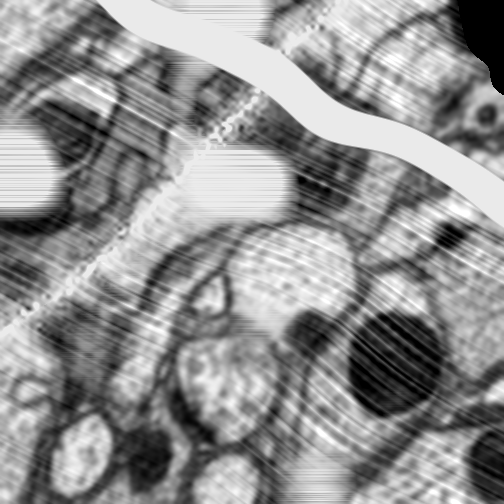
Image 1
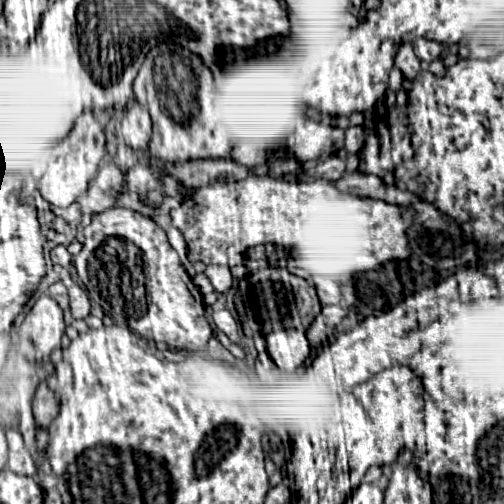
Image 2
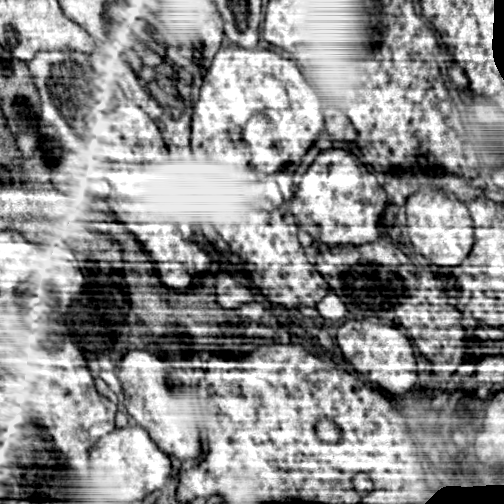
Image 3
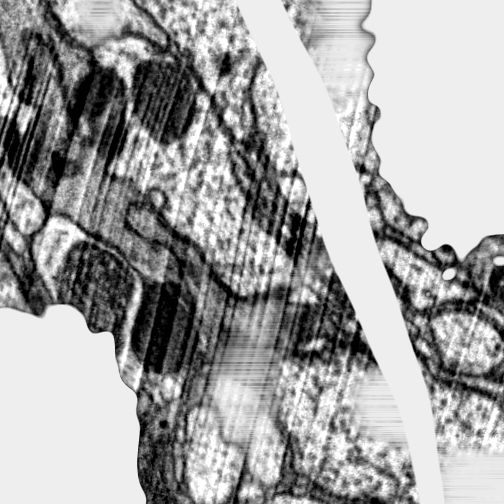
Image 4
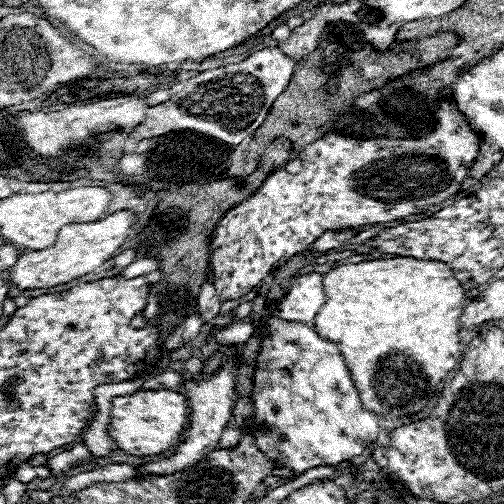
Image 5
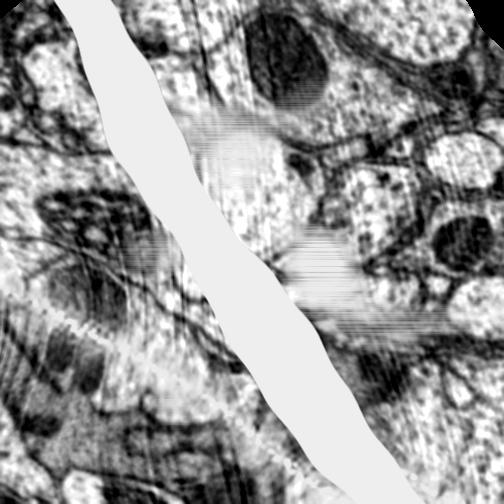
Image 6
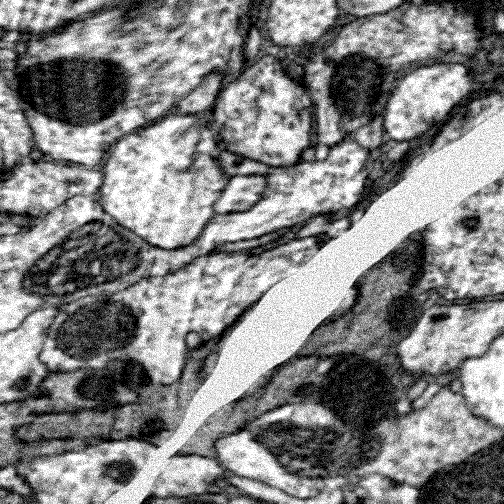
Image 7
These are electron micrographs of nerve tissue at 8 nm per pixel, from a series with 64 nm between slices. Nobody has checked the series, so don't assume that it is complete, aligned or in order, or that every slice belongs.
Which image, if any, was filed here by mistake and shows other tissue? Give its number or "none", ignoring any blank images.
2

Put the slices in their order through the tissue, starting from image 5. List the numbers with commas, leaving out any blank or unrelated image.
5, 4, 1, 6, 7, 3

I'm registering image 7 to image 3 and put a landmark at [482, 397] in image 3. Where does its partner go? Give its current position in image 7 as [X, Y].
[495, 1]

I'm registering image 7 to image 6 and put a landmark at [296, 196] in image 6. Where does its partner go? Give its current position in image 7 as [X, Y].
[185, 155]

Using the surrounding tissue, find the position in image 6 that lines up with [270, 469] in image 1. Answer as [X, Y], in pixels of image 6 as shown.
[414, 133]

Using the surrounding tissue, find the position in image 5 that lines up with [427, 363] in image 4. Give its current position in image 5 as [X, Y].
[119, 382]

